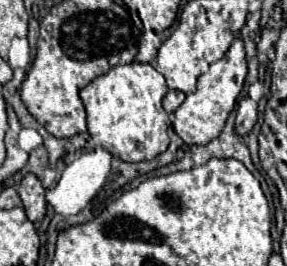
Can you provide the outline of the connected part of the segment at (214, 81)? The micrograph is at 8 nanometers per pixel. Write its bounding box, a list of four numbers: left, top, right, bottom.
[173,35,247,145]

